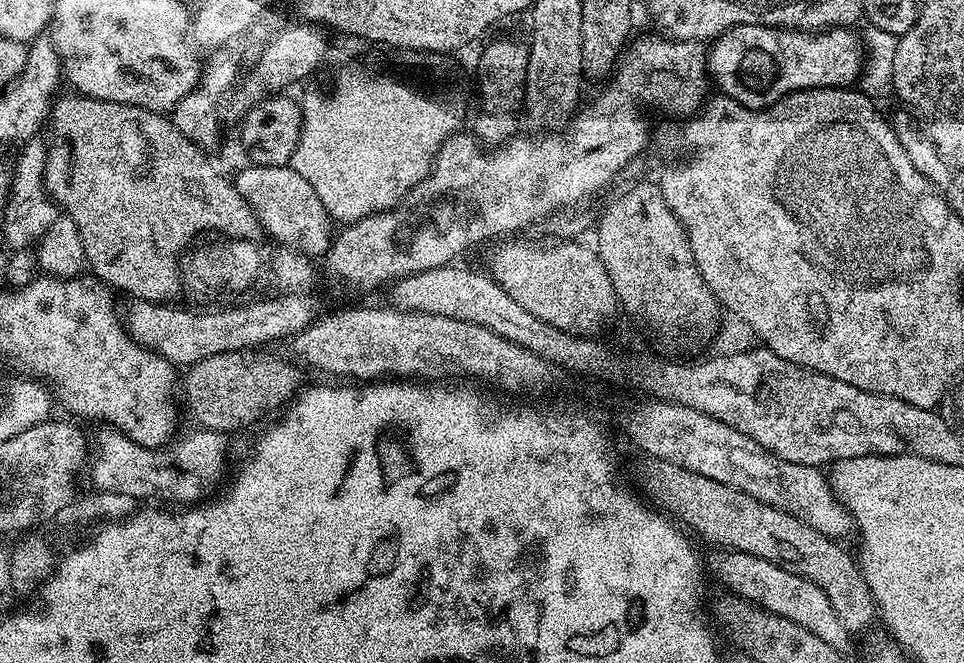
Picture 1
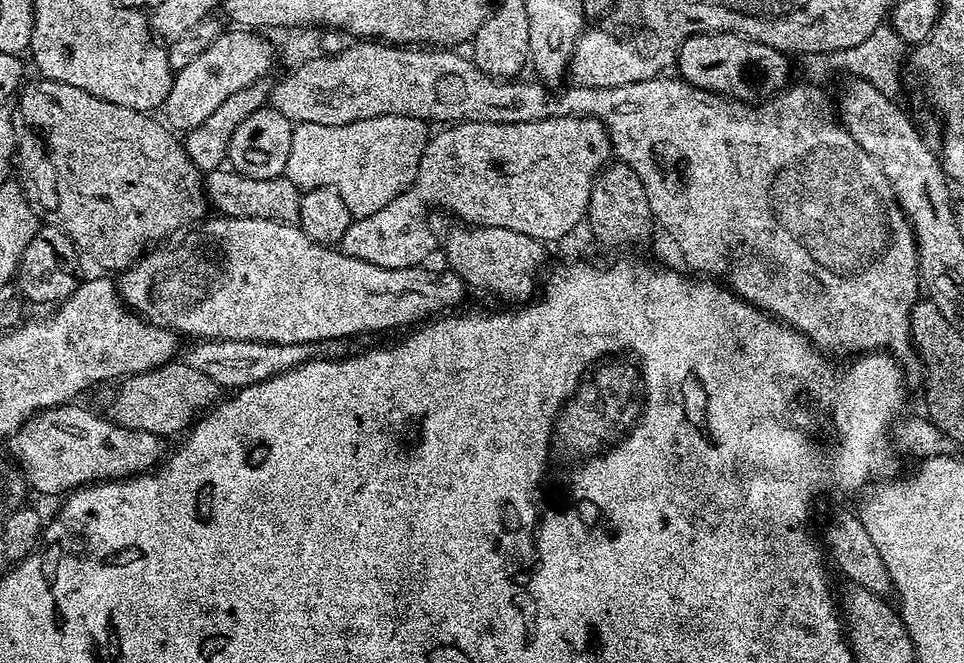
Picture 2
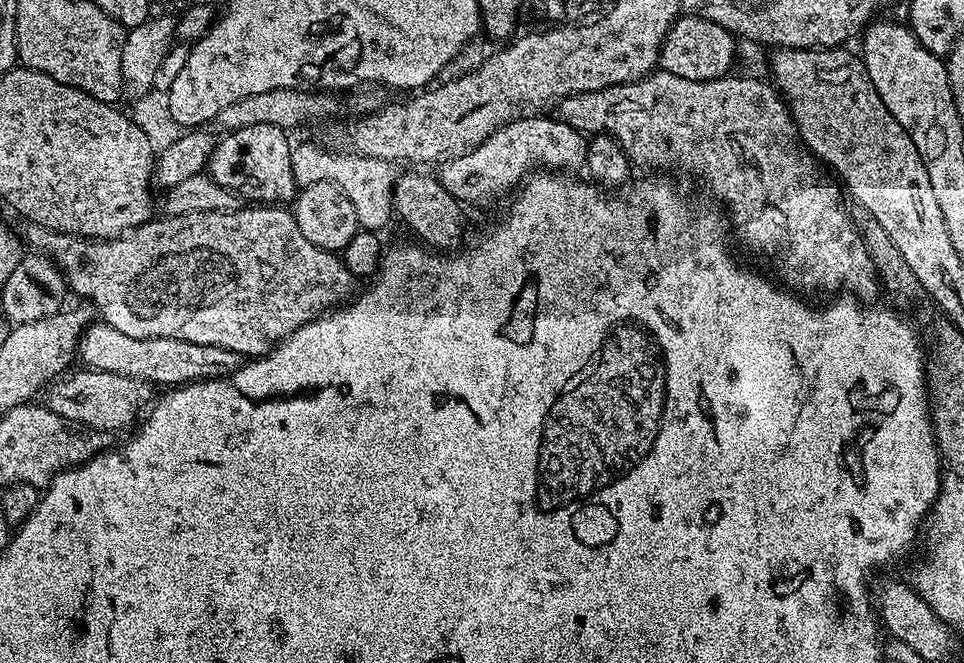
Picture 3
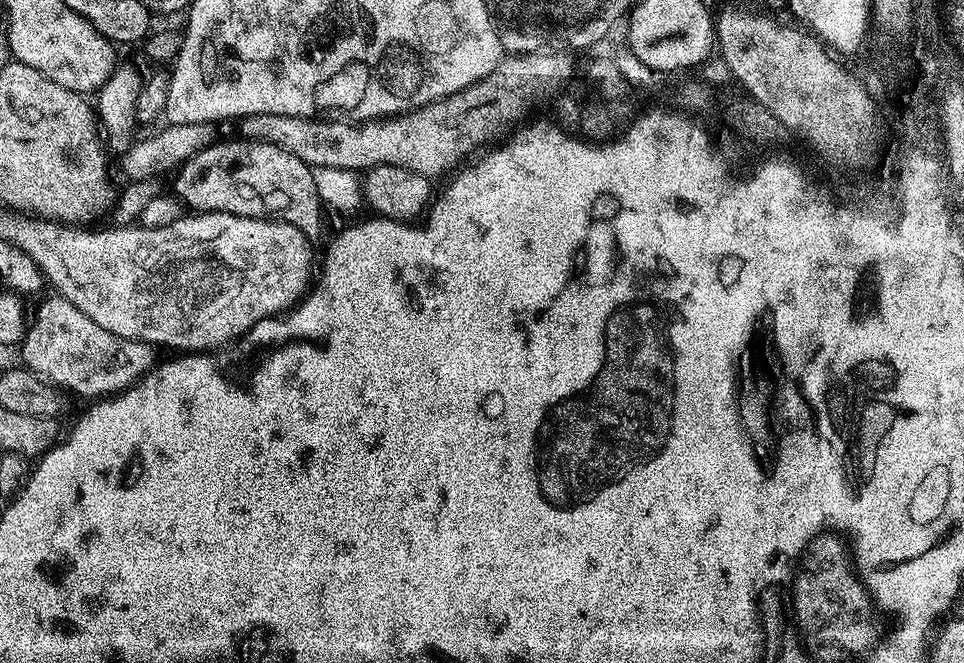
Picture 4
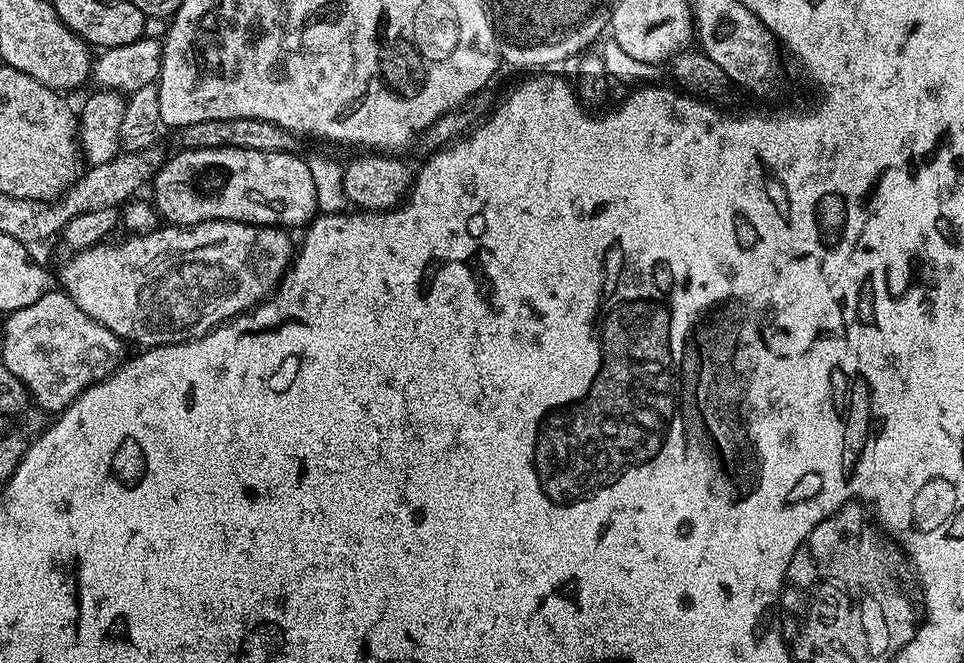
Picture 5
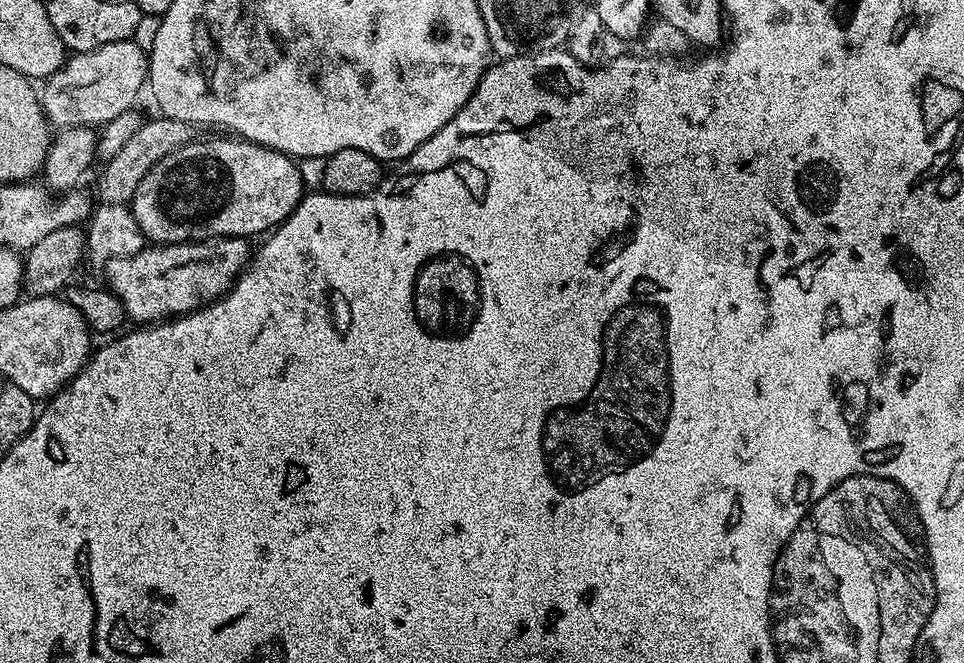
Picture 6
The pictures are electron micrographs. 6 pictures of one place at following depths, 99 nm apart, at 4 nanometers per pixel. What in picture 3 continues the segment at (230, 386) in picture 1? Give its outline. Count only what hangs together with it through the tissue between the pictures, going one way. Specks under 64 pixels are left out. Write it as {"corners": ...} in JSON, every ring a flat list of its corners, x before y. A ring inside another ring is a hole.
{"corners":[[72,370,63,376,57,376,43,389,43,407,54,410,54,414,62,414,62,418,70,418,70,422,78,422,99,432,113,434,112,432,120,432,123,428,131,429,141,419,145,409,153,403,154,388,147,380,109,372,83,371]]}

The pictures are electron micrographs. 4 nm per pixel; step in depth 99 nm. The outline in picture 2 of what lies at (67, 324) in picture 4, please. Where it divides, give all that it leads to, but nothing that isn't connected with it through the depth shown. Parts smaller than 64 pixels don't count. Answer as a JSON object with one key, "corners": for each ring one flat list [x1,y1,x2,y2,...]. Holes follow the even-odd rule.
{"corners":[[200,340,185,356,183,363,194,366,194,370,214,378,222,390,239,390,266,382,279,372,289,372,299,364,317,355,315,344,279,344,278,342,254,342,253,340]]}

